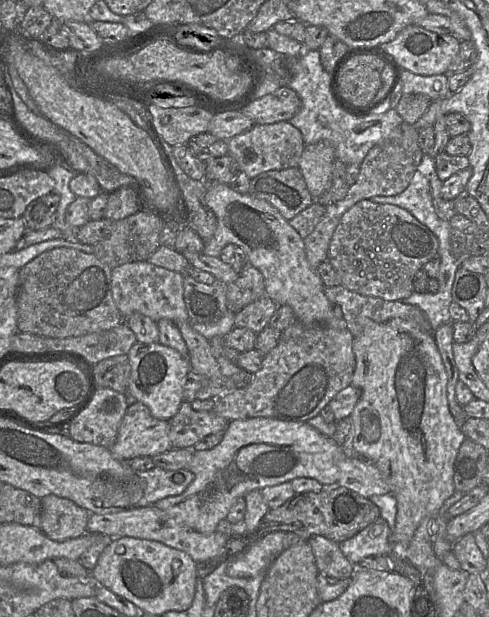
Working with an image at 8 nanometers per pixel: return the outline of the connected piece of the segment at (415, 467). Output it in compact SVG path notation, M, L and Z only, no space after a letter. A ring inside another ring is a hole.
M394 318L366 328L354 337L352 347L356 366L351 385L361 391L349 416L352 452L380 471L389 486L389 494L396 498L397 514L392 536L402 549L406 549L421 521L426 517L434 518L443 503L454 494L455 459L466 437L448 406L447 374L433 333L422 331L413 322Z

